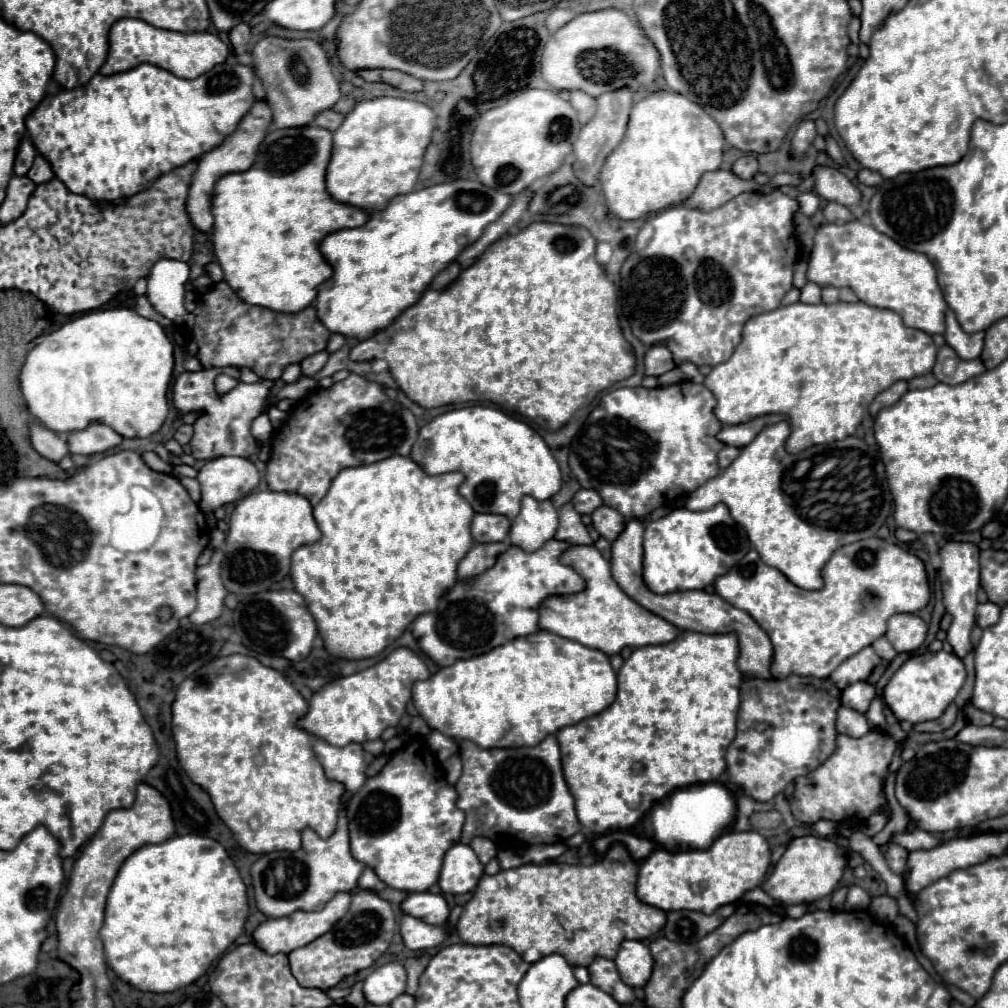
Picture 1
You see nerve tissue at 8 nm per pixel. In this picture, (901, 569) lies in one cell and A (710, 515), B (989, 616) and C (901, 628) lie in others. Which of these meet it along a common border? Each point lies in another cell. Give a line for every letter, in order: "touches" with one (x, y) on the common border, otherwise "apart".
A: touches (731, 568)
B: apart
C: touches (895, 614)

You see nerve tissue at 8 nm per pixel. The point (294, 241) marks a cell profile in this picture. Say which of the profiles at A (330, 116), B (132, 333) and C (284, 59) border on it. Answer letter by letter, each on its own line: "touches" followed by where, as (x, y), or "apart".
A: touches (323, 127)
B: apart
C: touches (292, 127)

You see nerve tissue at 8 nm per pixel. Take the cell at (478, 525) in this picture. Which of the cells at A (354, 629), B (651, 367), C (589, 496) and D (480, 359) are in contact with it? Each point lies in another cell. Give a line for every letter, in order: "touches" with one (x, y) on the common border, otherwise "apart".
A: touches (470, 529)
B: apart
C: apart
D: apart

